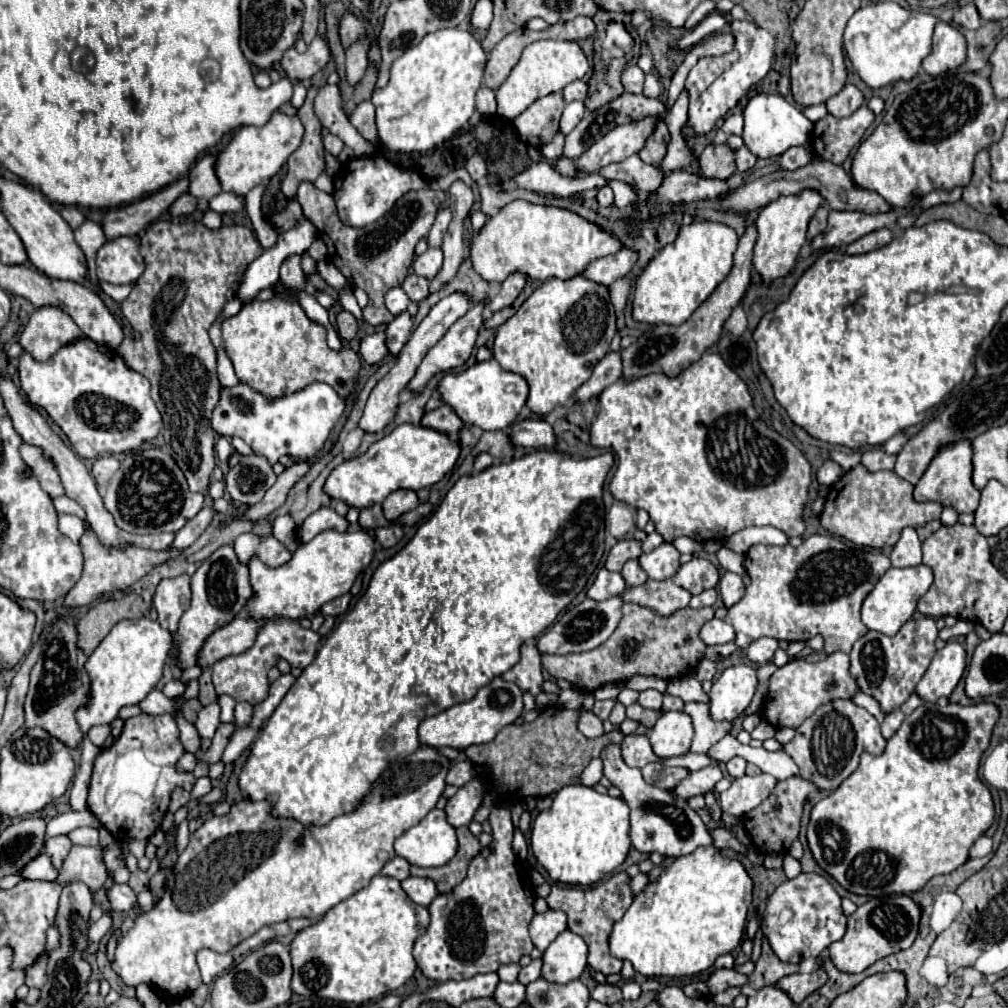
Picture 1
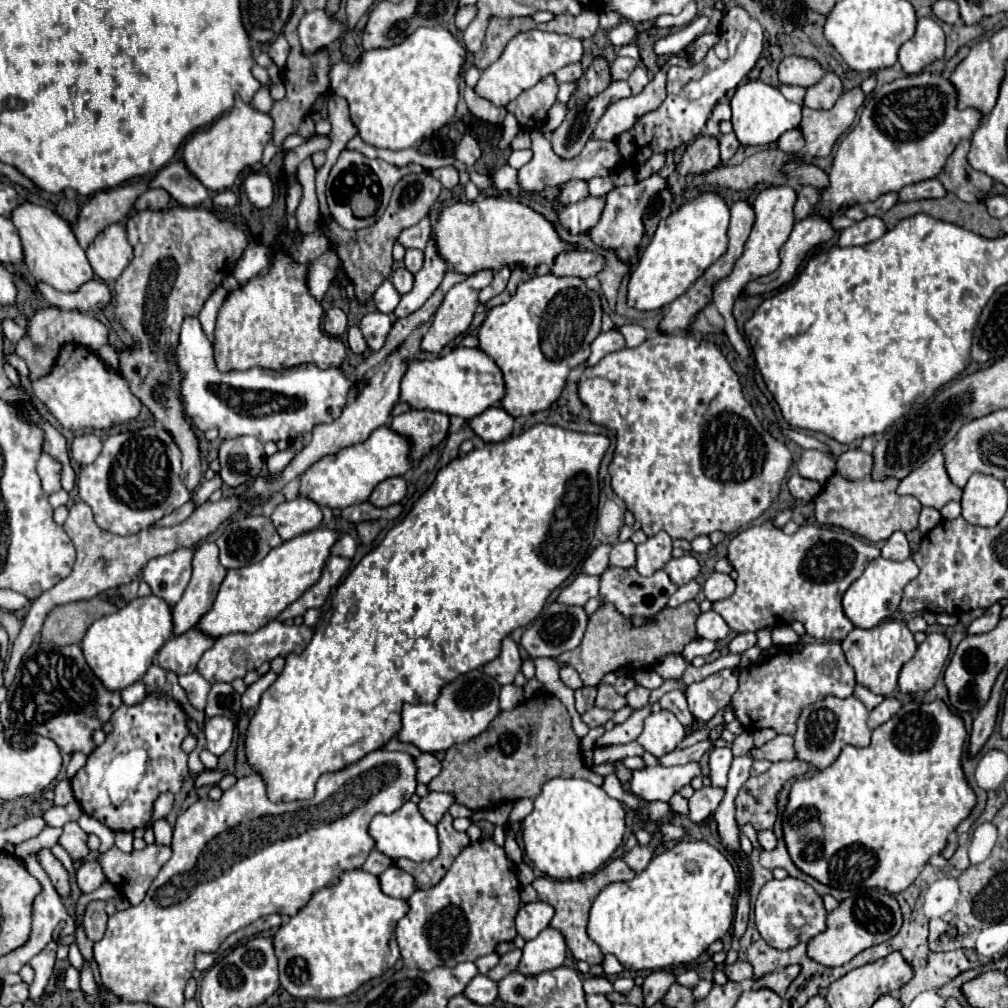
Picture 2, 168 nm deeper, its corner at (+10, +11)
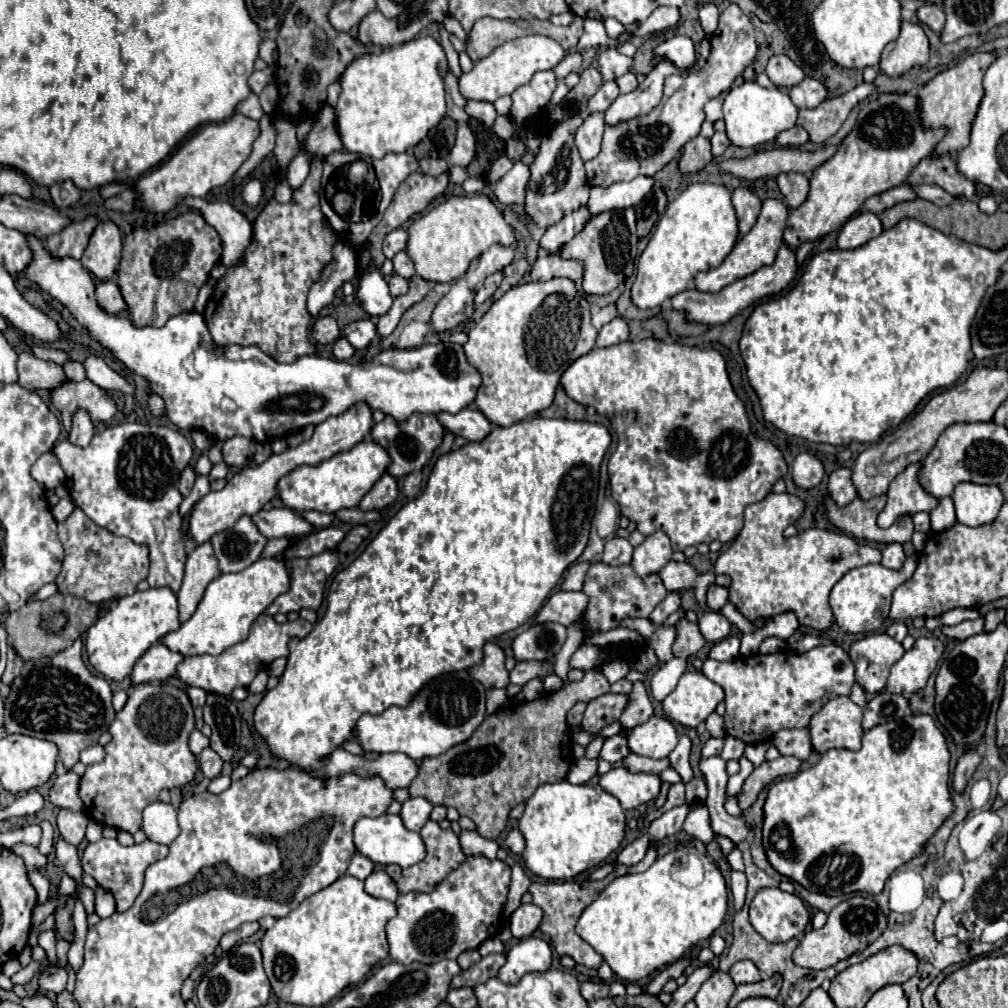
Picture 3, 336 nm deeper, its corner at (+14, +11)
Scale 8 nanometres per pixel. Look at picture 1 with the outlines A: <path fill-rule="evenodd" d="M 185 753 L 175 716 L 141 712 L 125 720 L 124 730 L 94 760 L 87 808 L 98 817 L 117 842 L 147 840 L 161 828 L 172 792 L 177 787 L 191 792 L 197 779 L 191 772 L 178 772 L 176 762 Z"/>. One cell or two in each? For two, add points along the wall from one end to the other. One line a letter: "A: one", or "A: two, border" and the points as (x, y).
A: one

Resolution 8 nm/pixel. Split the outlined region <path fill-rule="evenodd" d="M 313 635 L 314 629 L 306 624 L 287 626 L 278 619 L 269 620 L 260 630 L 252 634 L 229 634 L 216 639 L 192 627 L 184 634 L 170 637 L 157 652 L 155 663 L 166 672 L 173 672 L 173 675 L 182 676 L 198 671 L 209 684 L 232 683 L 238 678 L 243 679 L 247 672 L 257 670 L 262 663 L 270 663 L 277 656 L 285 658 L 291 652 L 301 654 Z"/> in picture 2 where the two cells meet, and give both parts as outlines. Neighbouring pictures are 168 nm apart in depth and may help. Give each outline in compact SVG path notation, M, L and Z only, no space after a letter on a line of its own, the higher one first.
M278 619L269 620L252 634L237 633L216 638L212 647L200 657L195 671L198 671L209 684L232 683L238 678L243 679L247 672L257 670L262 663L270 663L277 656L285 658L291 652L301 654L313 635L314 629L306 624L287 626Z
M192 627L184 634L170 637L157 652L155 663L166 672L173 672L173 675L190 674L195 671L200 657L212 647L214 641L214 638Z

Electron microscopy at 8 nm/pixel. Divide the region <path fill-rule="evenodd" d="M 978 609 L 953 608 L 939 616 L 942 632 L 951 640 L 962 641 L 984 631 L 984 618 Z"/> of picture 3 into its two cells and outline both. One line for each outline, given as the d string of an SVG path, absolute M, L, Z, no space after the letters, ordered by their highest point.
M953 608L941 614L939 618L943 626L955 626L955 624L960 624L960 622L976 620L976 618L981 616L978 612L978 609L972 608Z
M980 616L976 620L969 620L955 624L955 626L943 626L942 632L951 640L962 641L975 634L980 634L984 631L984 618Z

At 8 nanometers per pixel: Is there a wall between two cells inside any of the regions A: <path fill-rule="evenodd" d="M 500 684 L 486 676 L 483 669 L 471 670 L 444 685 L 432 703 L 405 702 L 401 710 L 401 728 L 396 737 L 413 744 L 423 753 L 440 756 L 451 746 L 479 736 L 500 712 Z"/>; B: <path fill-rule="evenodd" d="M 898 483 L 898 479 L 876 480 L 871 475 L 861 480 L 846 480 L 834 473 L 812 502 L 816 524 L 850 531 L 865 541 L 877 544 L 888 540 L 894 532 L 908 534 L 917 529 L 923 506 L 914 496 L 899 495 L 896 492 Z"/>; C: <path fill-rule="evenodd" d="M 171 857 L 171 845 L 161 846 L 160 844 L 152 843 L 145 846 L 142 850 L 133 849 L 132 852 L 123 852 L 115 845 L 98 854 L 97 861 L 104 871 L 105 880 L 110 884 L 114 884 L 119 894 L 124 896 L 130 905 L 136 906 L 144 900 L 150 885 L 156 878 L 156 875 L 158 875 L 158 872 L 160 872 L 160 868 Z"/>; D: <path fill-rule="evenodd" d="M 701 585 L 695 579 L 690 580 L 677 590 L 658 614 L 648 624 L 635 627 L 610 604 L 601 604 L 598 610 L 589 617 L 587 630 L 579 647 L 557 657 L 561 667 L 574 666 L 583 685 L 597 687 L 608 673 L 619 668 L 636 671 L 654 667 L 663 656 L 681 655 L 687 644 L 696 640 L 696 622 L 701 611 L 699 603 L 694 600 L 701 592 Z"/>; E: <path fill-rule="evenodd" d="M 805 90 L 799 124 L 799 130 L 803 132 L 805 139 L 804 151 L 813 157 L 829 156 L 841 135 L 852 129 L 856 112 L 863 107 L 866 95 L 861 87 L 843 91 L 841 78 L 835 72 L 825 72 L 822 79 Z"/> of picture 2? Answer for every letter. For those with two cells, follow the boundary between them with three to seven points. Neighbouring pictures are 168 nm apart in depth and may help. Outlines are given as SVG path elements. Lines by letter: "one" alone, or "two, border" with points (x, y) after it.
A: one
B: one
C: one
D: two, border (693, 600), (690, 599), (677, 607), (666, 607)
E: two, border (843, 91), (828, 109), (803, 107)

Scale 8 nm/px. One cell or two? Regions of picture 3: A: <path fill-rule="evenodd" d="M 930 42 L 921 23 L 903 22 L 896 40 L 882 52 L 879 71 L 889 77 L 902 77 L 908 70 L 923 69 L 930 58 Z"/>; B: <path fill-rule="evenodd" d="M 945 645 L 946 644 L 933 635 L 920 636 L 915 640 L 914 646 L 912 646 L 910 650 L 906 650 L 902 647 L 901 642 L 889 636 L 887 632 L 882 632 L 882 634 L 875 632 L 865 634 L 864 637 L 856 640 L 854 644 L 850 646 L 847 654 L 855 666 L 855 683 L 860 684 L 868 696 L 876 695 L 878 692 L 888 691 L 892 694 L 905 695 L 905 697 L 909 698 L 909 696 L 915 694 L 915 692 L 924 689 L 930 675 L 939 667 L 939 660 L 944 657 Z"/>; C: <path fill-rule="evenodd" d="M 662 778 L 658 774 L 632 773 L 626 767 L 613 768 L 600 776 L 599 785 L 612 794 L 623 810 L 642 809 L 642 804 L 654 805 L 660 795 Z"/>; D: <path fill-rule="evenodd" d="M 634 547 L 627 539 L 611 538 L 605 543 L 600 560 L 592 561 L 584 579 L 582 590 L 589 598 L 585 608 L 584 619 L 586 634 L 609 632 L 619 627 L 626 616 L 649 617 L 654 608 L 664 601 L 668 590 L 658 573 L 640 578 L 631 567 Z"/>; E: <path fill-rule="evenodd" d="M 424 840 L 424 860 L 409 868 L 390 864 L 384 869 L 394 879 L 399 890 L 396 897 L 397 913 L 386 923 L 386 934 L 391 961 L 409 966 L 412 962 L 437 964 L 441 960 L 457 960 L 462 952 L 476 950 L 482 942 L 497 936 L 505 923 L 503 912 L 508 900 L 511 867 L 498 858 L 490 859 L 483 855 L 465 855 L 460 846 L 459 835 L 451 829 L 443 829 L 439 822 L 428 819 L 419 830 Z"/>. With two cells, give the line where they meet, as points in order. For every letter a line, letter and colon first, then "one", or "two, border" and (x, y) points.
A: one
B: two, border (907, 650), (889, 669), (884, 686), (885, 690)
C: one
D: two, border (600, 561), (610, 565), (630, 565)
E: two, border (466, 855), (457, 867), (452, 869), (429, 891), (399, 893)

